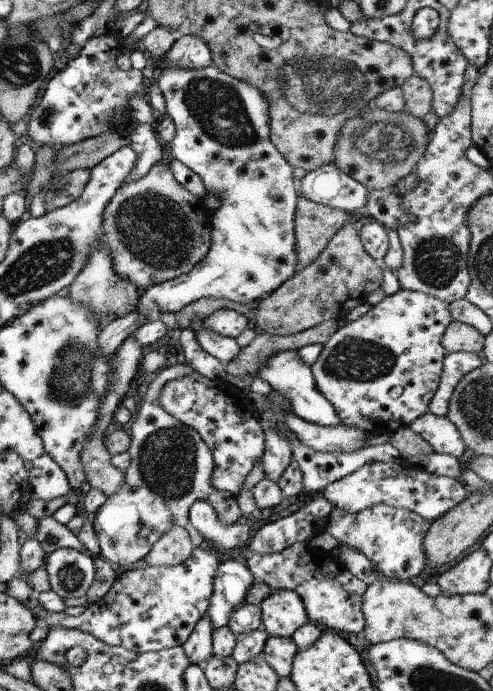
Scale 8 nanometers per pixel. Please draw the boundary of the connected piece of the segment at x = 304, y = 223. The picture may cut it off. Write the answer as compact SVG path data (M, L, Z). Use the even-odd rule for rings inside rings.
M299 195L294 211L295 270L311 265L333 234L344 223L352 222L355 218L352 212L310 202Z

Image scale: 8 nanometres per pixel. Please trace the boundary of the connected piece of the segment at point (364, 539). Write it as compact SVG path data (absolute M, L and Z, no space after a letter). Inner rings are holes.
M381 504L357 513L333 507L328 516L326 532L338 545L363 554L380 576L389 580L407 581L408 578L418 576L426 566L421 546L430 524L417 514Z

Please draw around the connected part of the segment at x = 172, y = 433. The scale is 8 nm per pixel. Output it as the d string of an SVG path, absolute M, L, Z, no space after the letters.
M180 359L176 364L161 369L157 373L158 375L149 382L143 400L138 404L135 420L129 426L130 444L126 452L129 454L130 462L123 473L123 483L113 495L106 498L106 502L90 517L98 541L98 556L104 561L117 564L117 566L127 566L143 559L154 543L173 526L183 528L188 533L193 548L198 547L203 538L191 527L187 519L189 508L196 501L207 502L221 523L234 524L241 516L236 498L231 494L216 490L212 486L211 476L214 467L212 455L207 446L189 426L185 426L170 416L158 404L161 388L169 380L189 375L191 372L193 372L192 369Z

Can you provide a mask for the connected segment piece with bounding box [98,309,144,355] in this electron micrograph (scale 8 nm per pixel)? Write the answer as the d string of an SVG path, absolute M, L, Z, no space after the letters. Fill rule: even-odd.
M133 309L132 312L124 316L109 320L98 333L98 344L103 355L115 353L120 345L128 338L140 325L144 318Z

